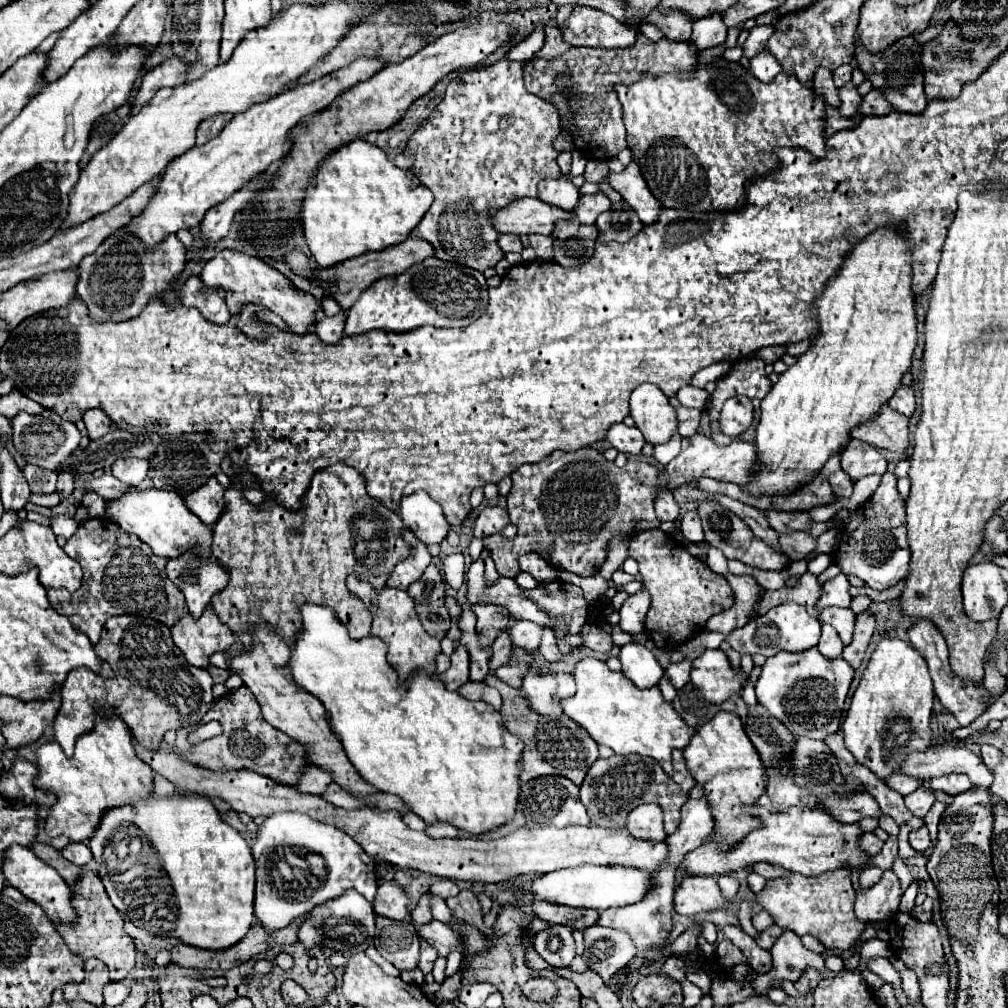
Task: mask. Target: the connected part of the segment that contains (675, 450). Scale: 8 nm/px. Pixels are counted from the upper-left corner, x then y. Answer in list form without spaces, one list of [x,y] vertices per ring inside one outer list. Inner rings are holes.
[[[675,436],[673,440],[669,440],[669,444],[659,444],[655,446],[655,460],[663,466],[667,466],[677,454],[681,452],[681,436]]]

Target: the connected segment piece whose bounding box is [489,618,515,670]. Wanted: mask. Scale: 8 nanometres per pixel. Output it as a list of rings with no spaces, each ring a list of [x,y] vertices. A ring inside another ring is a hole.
[[[509,618],[509,624],[507,624],[507,630],[500,634],[499,638],[493,642],[493,658],[489,662],[491,670],[497,670],[499,666],[507,664],[509,662],[509,654],[512,654],[512,643],[509,639],[509,626],[513,626],[515,618]]]

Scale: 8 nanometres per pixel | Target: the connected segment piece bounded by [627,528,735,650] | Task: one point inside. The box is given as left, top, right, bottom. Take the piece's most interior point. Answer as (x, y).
(684, 593)

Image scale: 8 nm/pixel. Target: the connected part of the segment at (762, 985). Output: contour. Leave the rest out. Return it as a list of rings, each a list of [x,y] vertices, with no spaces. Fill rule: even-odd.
[[[785,930],[783,936],[775,942],[771,954],[773,954],[773,969],[767,974],[757,974],[750,983],[759,995],[766,995],[768,988],[772,987],[776,980],[797,982],[807,968],[825,970],[825,958],[821,954],[807,950],[801,938],[789,930]]]

